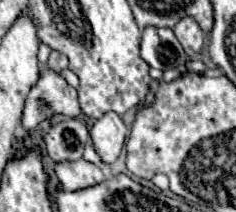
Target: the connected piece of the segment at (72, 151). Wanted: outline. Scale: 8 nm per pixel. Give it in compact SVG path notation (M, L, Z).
M65 118L61 122L55 122L47 136L47 154L55 162L73 162L83 156L85 144L89 142L89 130L83 120L79 118Z

